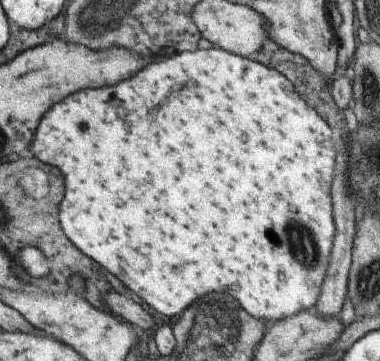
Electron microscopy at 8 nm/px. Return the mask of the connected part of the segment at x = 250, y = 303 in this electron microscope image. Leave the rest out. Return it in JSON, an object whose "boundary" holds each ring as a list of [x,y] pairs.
{"boundary":[[[213,47],[156,58],[145,66],[145,70],[139,70],[135,76],[115,86],[74,92],[45,112],[29,148],[41,165],[54,166],[65,174],[65,194],[59,205],[59,220],[66,237],[85,256],[119,278],[128,291],[135,292],[140,302],[149,304],[162,314],[165,321],[182,315],[207,293],[227,292],[237,298],[249,316],[270,325],[299,312],[315,309],[321,296],[321,284],[329,268],[337,232],[333,226],[332,186],[329,186],[336,173],[337,152],[332,136],[333,130],[328,122],[301,98],[284,74],[258,60]]]}

